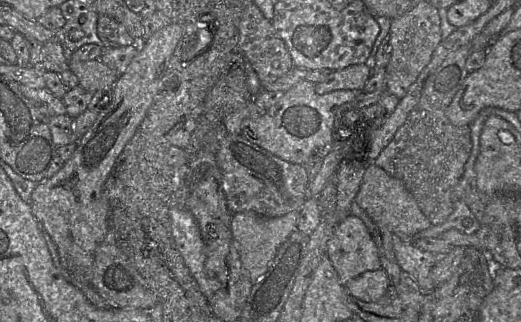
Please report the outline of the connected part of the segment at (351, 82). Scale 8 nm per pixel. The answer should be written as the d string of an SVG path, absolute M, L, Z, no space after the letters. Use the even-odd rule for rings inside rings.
M367 63L335 70L328 80L315 84L315 92L319 95L337 90L363 92L371 73L372 65Z

